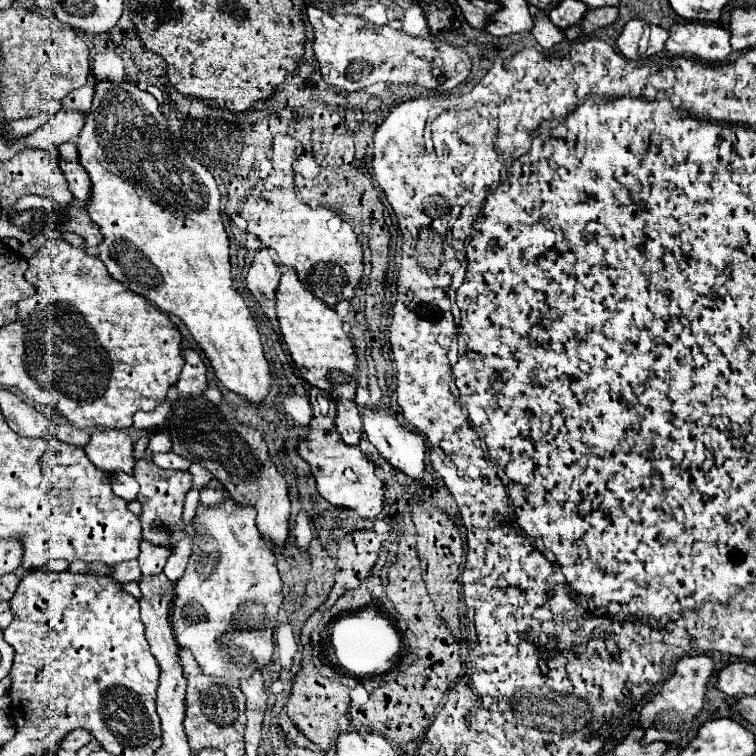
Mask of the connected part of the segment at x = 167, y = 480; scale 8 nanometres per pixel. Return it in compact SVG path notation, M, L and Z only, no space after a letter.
M139 460L135 466L135 480L139 482L139 494L137 500L143 508L141 512L141 526L143 526L143 538L153 544L163 544L173 548L181 538L185 538L185 524L181 522L183 512L183 498L193 486L193 476L185 472L175 470L163 470L155 466L153 462Z

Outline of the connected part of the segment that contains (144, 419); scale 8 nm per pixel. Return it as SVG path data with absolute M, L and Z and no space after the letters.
M165 400L157 410L153 412L137 412L133 416L133 426L135 428L157 428L161 426L165 420L169 420L169 414L171 414L171 406L173 402Z

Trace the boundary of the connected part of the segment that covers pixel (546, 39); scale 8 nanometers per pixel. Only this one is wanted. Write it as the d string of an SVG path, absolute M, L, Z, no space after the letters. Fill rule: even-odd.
M529 6L529 12L535 20L535 26L531 30L531 34L537 38L537 42L543 46L543 48L553 48L555 44L563 42L565 40L565 34L561 28L555 28L553 22L549 20L547 12L543 10L537 10L535 6Z

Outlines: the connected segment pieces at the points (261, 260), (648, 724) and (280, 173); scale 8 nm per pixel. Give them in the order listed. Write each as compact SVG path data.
M261 250L247 274L247 288L259 302L261 310L275 310L277 306L277 286L279 286L281 270L273 256L267 250Z
M697 654L697 656L681 658L675 666L675 674L667 682L663 682L659 692L653 694L651 702L645 704L645 708L639 712L641 726L645 728L645 736L641 742L645 742L645 744L657 742L657 740L677 742L683 736L687 736L687 732L691 730L699 712L703 710L713 672L715 672L715 662L711 656Z
M277 134L273 140L273 172L255 186L251 198L239 208L239 214L247 220L247 230L259 236L267 248L275 250L281 264L289 264L317 298L327 306L335 306L341 300L351 300L359 286L363 248L351 224L343 222L333 210L325 206L311 208L297 198L293 162L303 154L305 150L295 138Z

